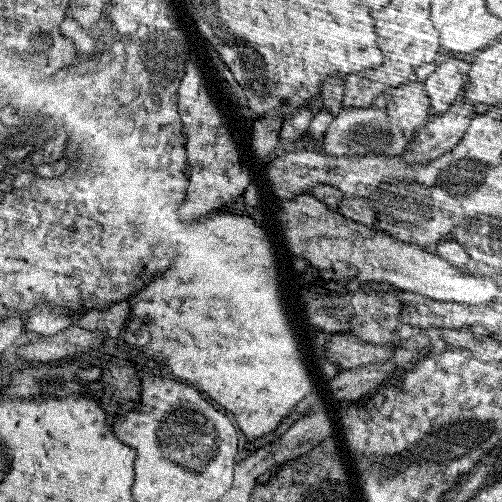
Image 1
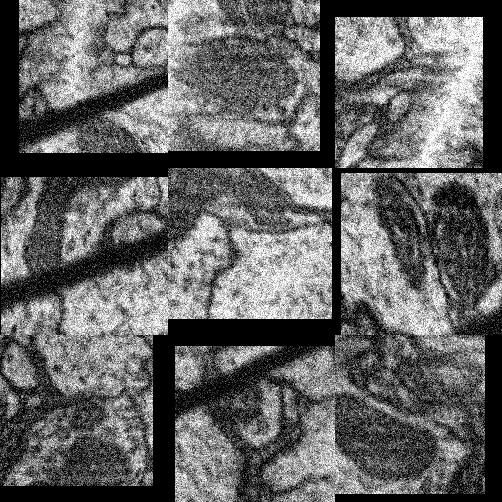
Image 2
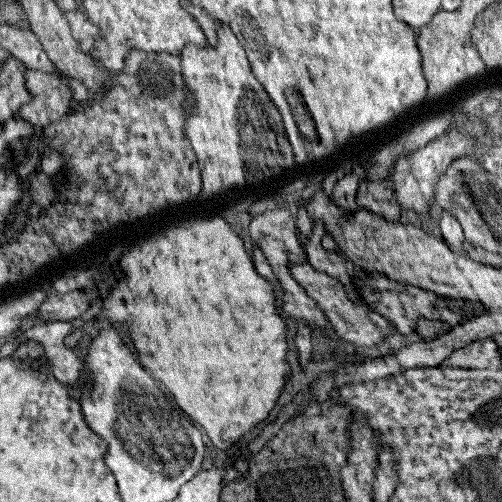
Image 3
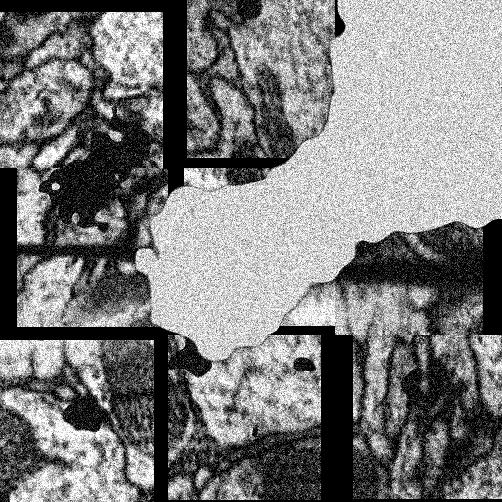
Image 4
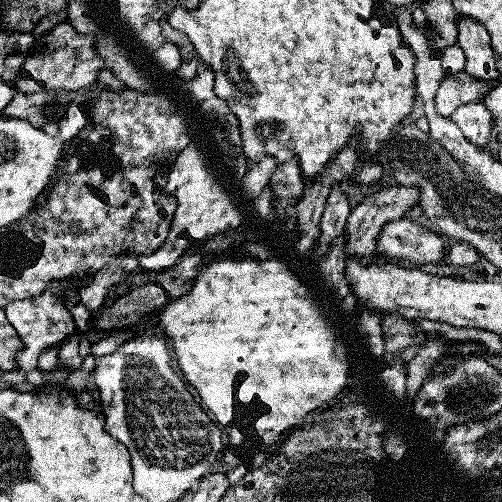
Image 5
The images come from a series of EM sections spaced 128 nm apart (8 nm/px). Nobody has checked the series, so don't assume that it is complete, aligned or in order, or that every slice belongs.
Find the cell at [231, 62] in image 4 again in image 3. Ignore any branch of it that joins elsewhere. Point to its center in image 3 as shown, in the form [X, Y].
[202, 16]

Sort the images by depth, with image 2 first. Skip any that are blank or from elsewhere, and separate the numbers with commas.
2, 1, 3, 5, 4

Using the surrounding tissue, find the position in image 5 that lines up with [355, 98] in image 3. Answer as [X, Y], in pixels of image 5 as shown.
[331, 75]

